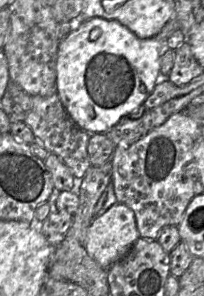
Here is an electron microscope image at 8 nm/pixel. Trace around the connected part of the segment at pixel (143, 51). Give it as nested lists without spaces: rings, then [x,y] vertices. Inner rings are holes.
[[[94,17],[88,20],[84,20],[75,30],[70,31],[67,37],[64,38],[62,41],[60,41],[58,46],[58,55],[56,61],[56,72],[57,72],[56,82],[57,82],[57,94],[62,104],[64,105],[66,111],[70,115],[71,119],[77,124],[77,126],[89,134],[94,134],[94,133],[105,134],[113,126],[115,126],[123,116],[127,116],[130,113],[132,113],[134,110],[139,108],[144,103],[144,101],[150,96],[150,94],[153,92],[155,88],[155,85],[157,83],[157,77],[159,76],[160,73],[160,58],[164,52],[164,47],[166,47],[166,40],[171,35],[171,33],[177,29],[180,29],[180,24],[177,21],[177,19],[174,17],[171,18],[165,24],[165,26],[158,35],[152,38],[141,39],[138,38],[130,29],[128,29],[126,26],[122,25],[116,20],[106,20],[104,18]],[[94,28],[99,28],[102,31],[102,33],[96,40],[91,41],[89,36],[90,36],[90,32]]]

